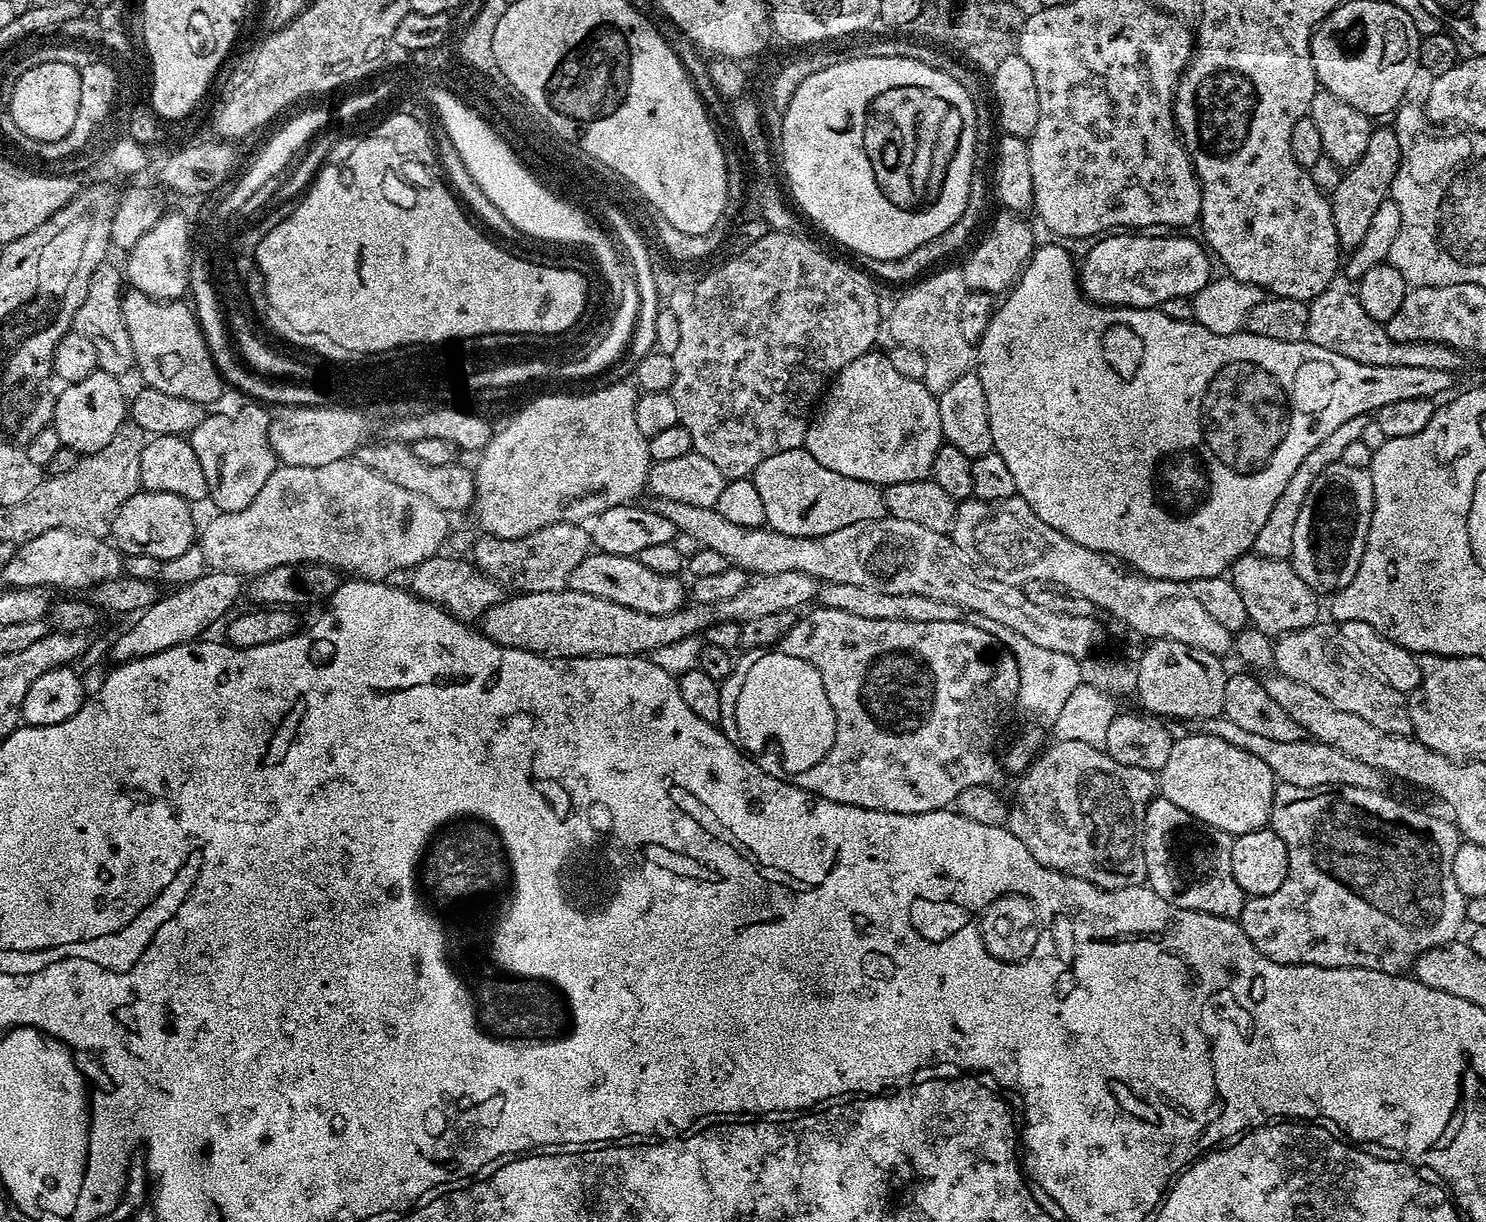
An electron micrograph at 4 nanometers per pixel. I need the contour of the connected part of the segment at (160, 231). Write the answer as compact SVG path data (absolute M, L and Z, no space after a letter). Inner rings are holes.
M168 215L158 224L152 227L145 236L140 239L133 248L127 249L128 272L126 268L126 280L135 291L153 296L156 300L180 300L187 297L190 292L190 281L192 278L192 240L188 237L188 224L180 216Z

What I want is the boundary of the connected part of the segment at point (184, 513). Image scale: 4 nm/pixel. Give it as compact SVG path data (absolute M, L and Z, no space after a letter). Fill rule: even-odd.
M141 490L135 492L118 510L118 514L112 520L110 540L121 553L133 556L134 554L150 554L150 558L158 558L160 561L178 558L178 554L186 554L188 548L193 547L198 536L198 524L192 521L192 512L189 501L165 492L150 492Z

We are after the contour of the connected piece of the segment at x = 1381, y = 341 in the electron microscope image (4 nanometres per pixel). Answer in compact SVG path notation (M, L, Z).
M1339 286L1326 289L1308 304L1309 324L1306 339L1314 346L1322 346L1322 350L1334 350L1334 354L1342 354L1342 358L1354 358L1354 362L1366 362L1366 366L1426 366L1426 370L1446 370L1456 374L1466 360L1465 353L1449 344L1419 344L1418 342L1398 342L1390 338L1387 327L1379 324L1366 310L1362 310L1362 302L1355 291L1343 292Z

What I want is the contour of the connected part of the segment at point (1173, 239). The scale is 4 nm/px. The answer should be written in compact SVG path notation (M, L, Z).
M1108 234L1097 239L1093 243L1097 244L1085 254L1084 261L1079 261L1078 264L1081 292L1092 303L1106 304L1113 308L1160 308L1175 296L1190 298L1198 290L1202 290L1202 286L1208 284L1213 275L1213 261L1199 239L1187 240L1184 234L1152 235L1156 234Z

